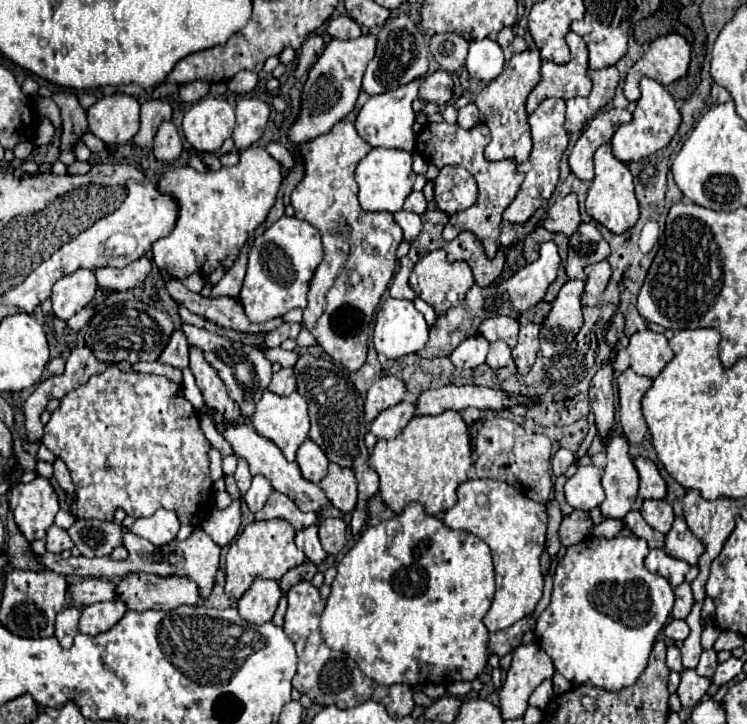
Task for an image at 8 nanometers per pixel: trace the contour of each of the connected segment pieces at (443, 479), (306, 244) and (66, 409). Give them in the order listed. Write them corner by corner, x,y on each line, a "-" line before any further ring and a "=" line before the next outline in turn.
444,411
440,415
426,415
426,417
412,417
412,421
402,429
402,433
396,439
380,439
370,455
368,465
378,473
380,477
380,497
384,503
400,513
408,503
418,501
424,505
424,511
428,515
440,515
456,501
456,489
460,483
468,479
468,469
472,465
472,449
470,449
470,435
466,435
466,423
460,417
458,411
=
280,217
270,229
266,229
260,237
254,239
254,247
248,257
248,271
246,279
240,291
240,303
244,307
246,317
252,323
264,323
274,317
286,315
290,309
306,307
306,293
310,289
310,279
314,275
314,269
322,261
322,241
320,233
306,221
298,221
296,217
=
116,365
100,375
90,377
86,385
62,397
60,407
44,425
42,445
60,457
70,469
76,487
76,517
114,521
114,511
122,509
126,515
150,517
156,509
170,509
178,513
184,525
198,525
212,511
212,479
208,471
210,441
200,429
196,409
186,401
182,385
162,375
146,375
136,371
120,371

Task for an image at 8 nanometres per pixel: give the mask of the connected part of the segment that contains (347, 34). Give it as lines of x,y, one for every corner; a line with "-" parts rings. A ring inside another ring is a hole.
352,17
330,19
328,35
334,39
356,39
362,35
362,27

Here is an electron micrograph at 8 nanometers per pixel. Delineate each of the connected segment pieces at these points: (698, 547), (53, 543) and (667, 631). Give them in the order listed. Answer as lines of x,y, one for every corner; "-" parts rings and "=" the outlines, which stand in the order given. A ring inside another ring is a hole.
676,519
672,529
666,533
664,551
670,557
682,559
682,561
686,561
690,565
696,565
700,555
702,555
702,543
694,537
694,533
690,533
684,519
=
52,525
46,531
46,551
50,553
62,553
64,549
72,549
74,543
70,541
68,533
64,529
60,529
58,525
=
672,619
666,627
664,627
664,635
672,641
684,641
688,637
690,629
686,625
686,621
680,621
680,619

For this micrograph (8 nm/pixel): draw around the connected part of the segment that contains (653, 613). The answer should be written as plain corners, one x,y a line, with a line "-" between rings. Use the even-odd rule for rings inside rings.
618,535
612,539
586,537
578,545
568,547
566,555
560,559
554,573
550,605
536,621
536,643
552,659
556,671
560,671
568,681
618,691
632,685
640,677
642,669
646,669
654,639
668,621
674,605
670,583
644,567
648,551
648,543
636,535

